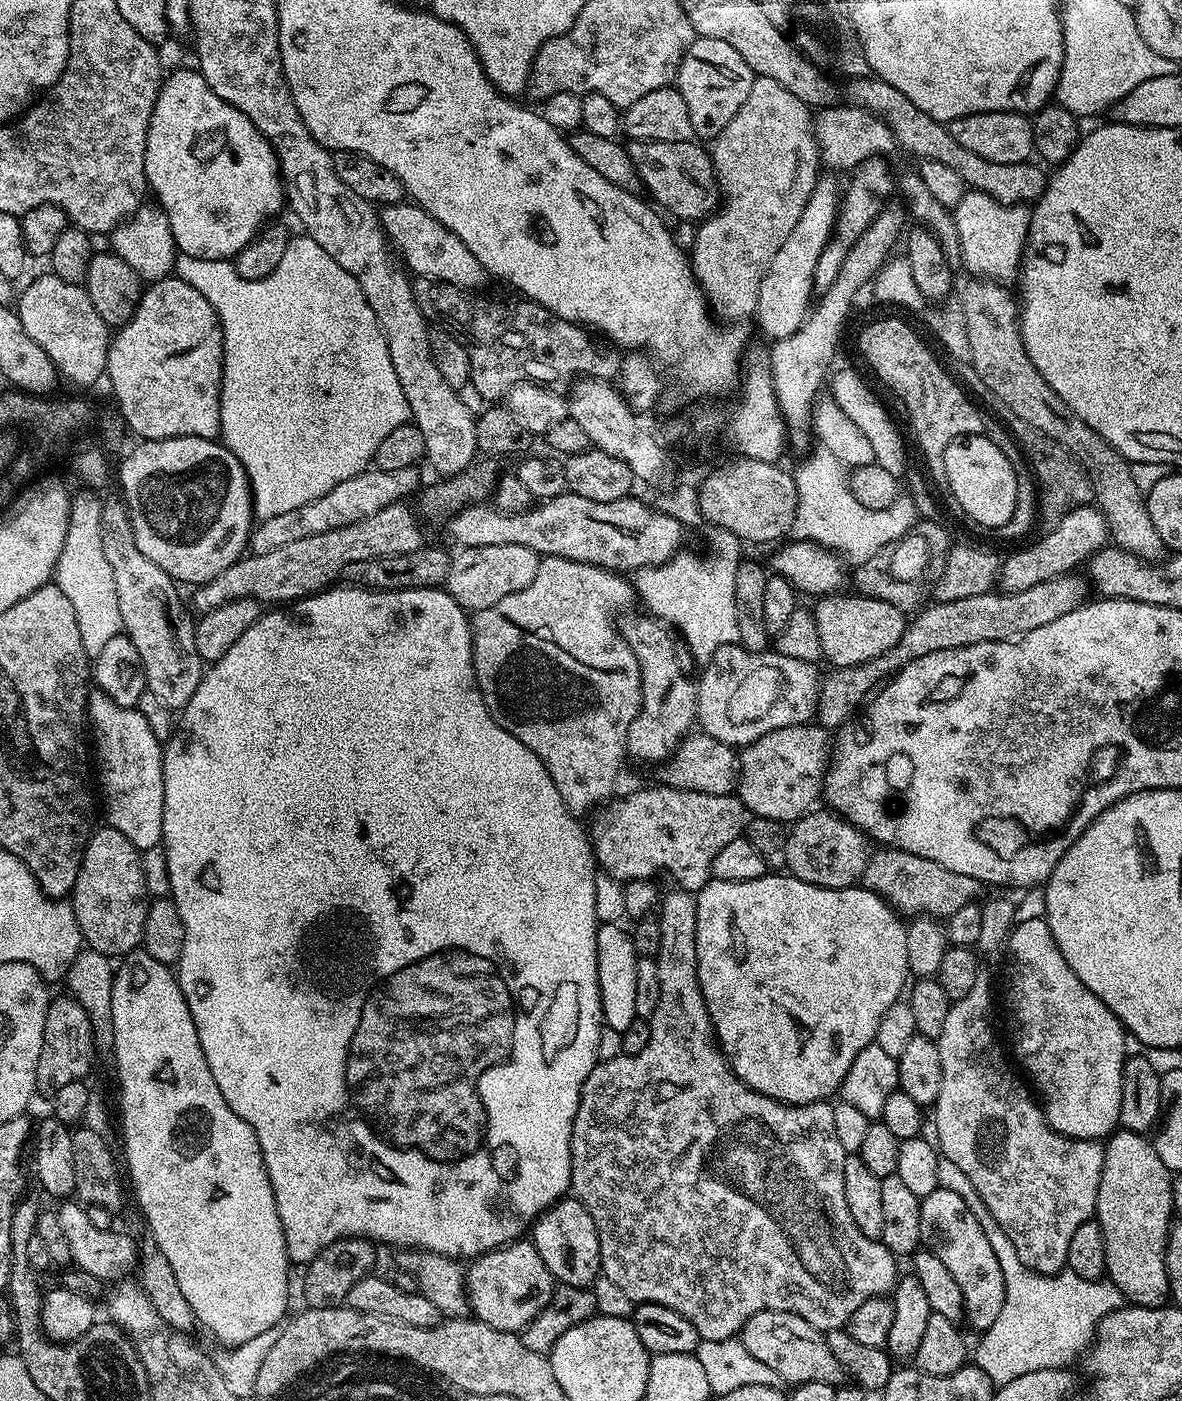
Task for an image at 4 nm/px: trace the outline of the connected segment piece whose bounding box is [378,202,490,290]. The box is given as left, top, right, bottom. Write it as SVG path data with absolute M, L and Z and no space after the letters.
M415 202L386 204L379 209L378 215L385 237L394 245L403 267L413 277L421 276L438 282L450 282L459 288L473 290L479 289L481 287L479 284L489 283L488 271L482 266L482 262L478 262L478 258L474 258L474 254L470 254L466 242L462 242L458 234L446 230L442 222L435 220L419 204Z

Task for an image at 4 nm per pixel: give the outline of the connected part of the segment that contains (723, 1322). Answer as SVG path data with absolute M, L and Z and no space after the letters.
M683 890L671 891L663 893L658 905L658 915L662 926L662 946L658 946L658 954L654 957L658 966L658 1006L654 1006L654 1014L648 1020L650 1042L646 1042L646 1050L642 1050L642 1054L634 1054L633 1056L621 1054L613 1060L600 1060L597 1063L586 1078L586 1082L580 1091L580 1101L574 1118L574 1126L572 1127L572 1186L570 1192L575 1199L582 1202L582 1206L586 1206L586 1210L590 1210L590 1218L594 1218L594 1226L598 1230L598 1242L600 1243L601 1273L606 1278L610 1278L610 1282L616 1283L636 1304L657 1304L658 1306L670 1306L670 1310L678 1310L678 1314L682 1314L682 1318L686 1318L686 1322L690 1322L696 1327L701 1340L733 1339L743 1328L746 1321L762 1310L793 1312L802 1318L806 1318L806 1322L810 1322L810 1326L819 1328L825 1334L831 1328L845 1327L851 1315L854 1314L854 1310L857 1310L862 1302L866 1302L872 1296L883 1297L885 1294L891 1293L892 1289L896 1287L898 1279L898 1271L896 1272L897 1257L893 1256L892 1252L884 1244L881 1244L879 1240L866 1238L866 1234L862 1234L862 1230L858 1230L858 1225L854 1223L854 1218L850 1218L850 1209L846 1206L846 1185L842 1183L842 1166L844 1165L846 1153L842 1150L842 1142L838 1142L838 1134L834 1130L833 1105L828 1102L819 1104L784 1104L780 1100L758 1094L733 1074L732 1067L728 1064L728 1059L724 1057L724 1053L720 1051L720 1045L716 1043L716 1032L712 1029L712 1019L706 1010L706 1002L702 998L702 990L698 982L698 970L696 969L696 926L698 924L696 897L693 893Z

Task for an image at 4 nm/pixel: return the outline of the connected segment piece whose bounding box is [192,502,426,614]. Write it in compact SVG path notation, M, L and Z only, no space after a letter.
M399 502L379 510L373 517L363 518L353 525L326 533L287 542L265 553L248 554L222 570L218 578L199 585L192 596L197 613L212 612L232 600L258 600L264 606L284 606L303 597L313 595L331 585L350 562L362 562L366 558L378 558L390 554L406 554L410 550L425 547L426 540L420 533L416 516Z

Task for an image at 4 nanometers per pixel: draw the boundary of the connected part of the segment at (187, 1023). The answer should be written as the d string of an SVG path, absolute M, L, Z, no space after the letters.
M143 950L129 952L119 964L113 978L114 1067L116 1066L116 1072L120 1075L120 1132L124 1135L122 1160L126 1165L127 1179L128 1176L132 1179L131 1195L132 1192L136 1195L136 1204L148 1223L147 1231L157 1240L162 1253L170 1262L195 1319L200 1324L204 1323L221 1340L221 1345L235 1346L250 1342L250 1338L258 1338L258 1334L277 1327L285 1319L284 1311L288 1308L288 1268L290 1269L282 1222L278 1218L278 1206L274 1202L274 1190L266 1174L266 1162L262 1158L258 1138L252 1127L242 1122L242 1118L238 1118L238 1114L230 1110L230 1106L226 1106L226 1098L222 1098L222 1090L218 1090L218 1082L214 1082L214 1074L210 1074L210 1066L206 1062L202 1042L198 1042L198 1030L194 1026L190 1006L180 989L177 973Z

